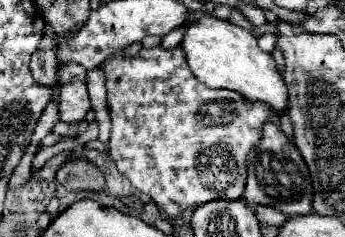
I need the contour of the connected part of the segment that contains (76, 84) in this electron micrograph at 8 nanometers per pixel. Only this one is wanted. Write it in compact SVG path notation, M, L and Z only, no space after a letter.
M75 63L61 65L57 71L59 77L59 117L67 123L77 123L85 119L85 113L91 109L87 87L85 87L85 69Z

